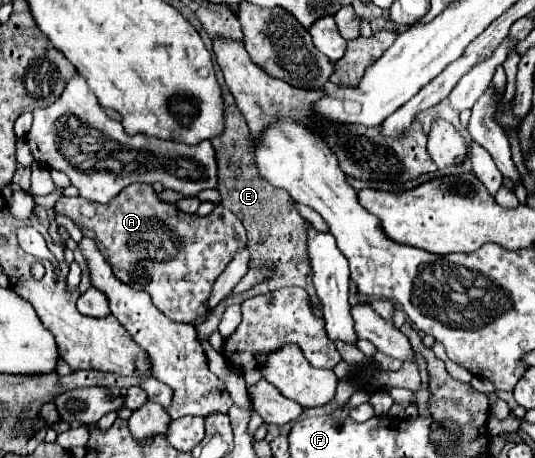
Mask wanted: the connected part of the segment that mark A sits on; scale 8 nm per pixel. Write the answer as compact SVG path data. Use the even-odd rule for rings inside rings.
M132 184L126 192L112 198L110 204L94 204L96 214L92 218L80 214L84 204L88 200L80 196L62 196L54 204L54 212L74 220L82 234L96 242L120 282L148 292L158 310L176 322L192 322L198 316L206 316L208 308L204 302L214 280L246 242L242 222L228 208L214 206L206 218L184 214L176 206L160 202L150 184Z

